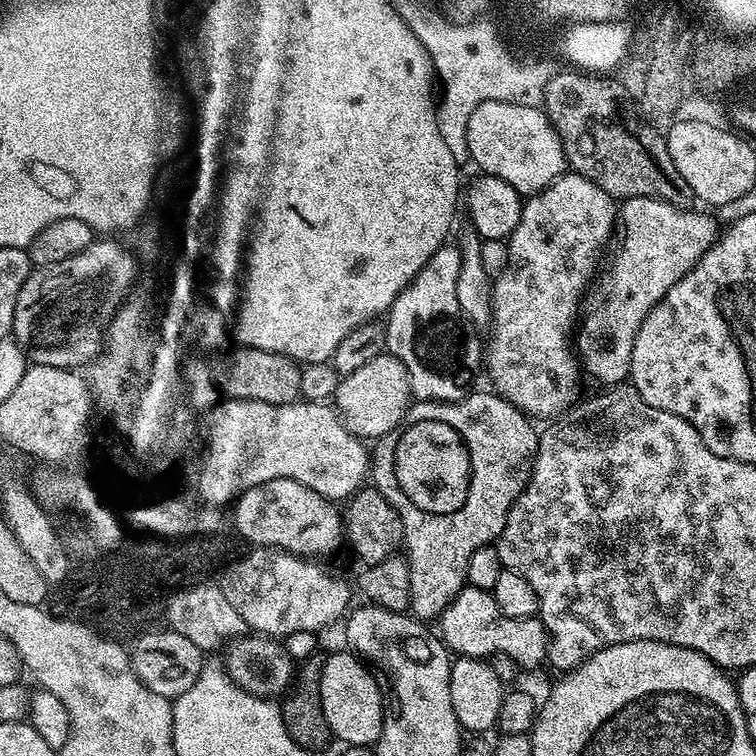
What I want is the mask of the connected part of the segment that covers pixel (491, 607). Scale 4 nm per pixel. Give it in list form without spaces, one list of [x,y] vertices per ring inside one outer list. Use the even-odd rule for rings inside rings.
[[[465,586],[446,606],[446,610],[438,618],[439,624],[439,635],[457,657],[492,658],[496,655],[508,655],[520,670],[536,668],[548,659],[550,637],[544,629],[544,623],[536,616],[510,618],[502,614],[502,610],[498,610],[498,602],[494,602],[491,591],[486,588]]]

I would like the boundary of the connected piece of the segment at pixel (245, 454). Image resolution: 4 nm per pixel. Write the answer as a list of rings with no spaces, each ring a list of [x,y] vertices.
[[[224,398],[206,419],[208,425],[202,428],[204,457],[194,473],[200,481],[197,497],[205,500],[209,509],[231,505],[240,493],[278,478],[302,482],[330,501],[344,502],[369,475],[369,445],[344,425],[331,403],[271,404]]]

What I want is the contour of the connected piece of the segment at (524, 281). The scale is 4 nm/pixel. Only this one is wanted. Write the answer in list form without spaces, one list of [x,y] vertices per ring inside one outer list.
[[[571,170],[565,171],[564,175],[558,177],[556,181],[554,181],[553,184],[550,186],[546,186],[546,190],[542,190],[537,194],[537,196],[530,196],[527,197],[523,201],[522,207],[520,209],[520,221],[518,222],[518,226],[515,228],[514,231],[512,231],[512,235],[508,237],[506,243],[508,245],[508,265],[506,265],[505,268],[500,271],[500,275],[495,277],[492,282],[492,322],[490,325],[490,333],[492,332],[492,341],[489,342],[489,344],[486,344],[486,368],[488,364],[488,376],[490,379],[492,379],[491,387],[494,389],[496,395],[502,397],[504,400],[509,400],[510,403],[516,408],[521,408],[524,413],[526,413],[529,418],[537,418],[536,416],[552,416],[548,418],[556,418],[559,417],[561,414],[559,412],[564,412],[567,410],[568,407],[571,406],[572,403],[576,400],[576,395],[580,392],[580,376],[582,377],[582,364],[581,361],[578,359],[577,353],[575,351],[572,352],[570,349],[568,349],[568,339],[573,339],[574,336],[574,326],[572,330],[572,323],[577,323],[578,317],[581,315],[582,308],[580,310],[580,299],[584,296],[584,287],[588,284],[588,279],[591,278],[592,275],[596,272],[596,267],[600,264],[600,255],[604,252],[604,247],[608,244],[608,239],[613,239],[614,236],[614,229],[617,227],[618,224],[618,208],[617,205],[614,203],[612,196],[610,194],[606,194],[606,190],[602,190],[598,186],[594,186],[594,182],[590,182],[586,178],[582,178],[578,175],[577,172],[573,172]]]

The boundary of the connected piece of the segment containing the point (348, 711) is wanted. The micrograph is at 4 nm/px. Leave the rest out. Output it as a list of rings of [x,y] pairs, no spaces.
[[[351,651],[336,652],[324,660],[324,668],[320,671],[320,701],[326,714],[326,722],[330,726],[333,737],[348,746],[372,746],[379,740],[384,725],[384,693],[382,685],[375,675],[366,667],[365,661],[357,658]]]

